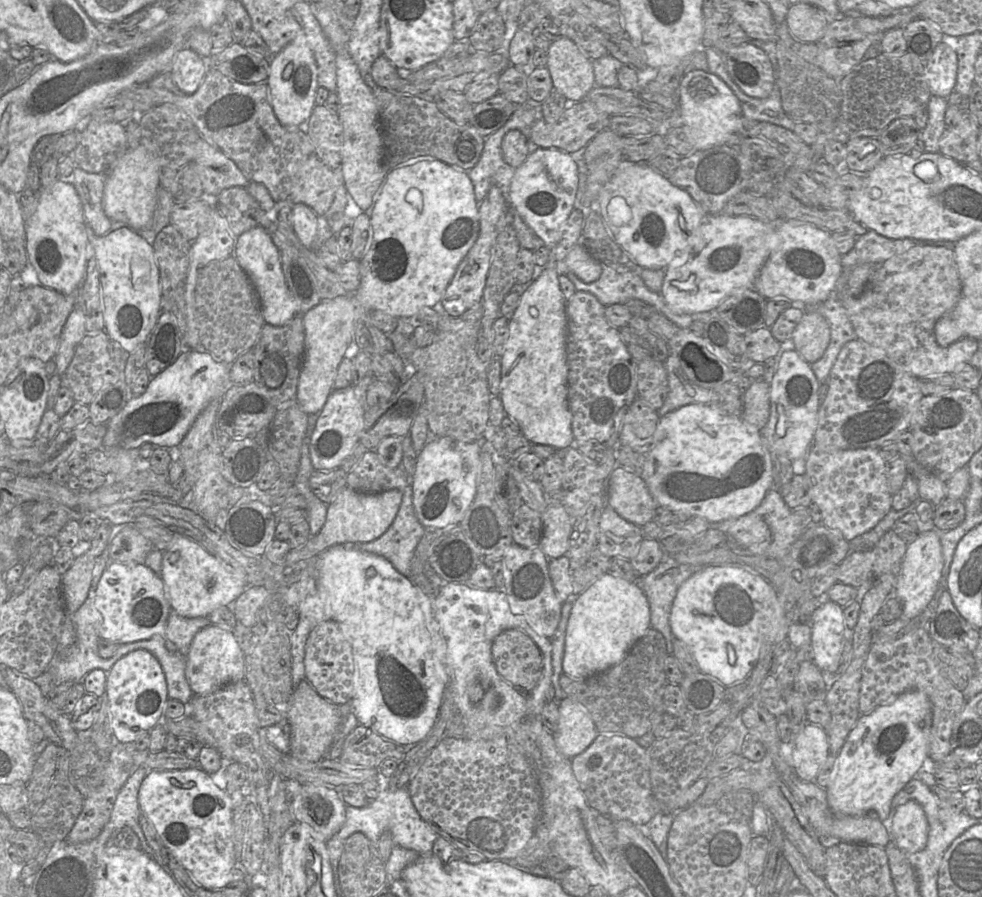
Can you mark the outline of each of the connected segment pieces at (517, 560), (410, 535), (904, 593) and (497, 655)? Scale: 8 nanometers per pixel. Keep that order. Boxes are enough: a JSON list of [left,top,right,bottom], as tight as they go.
[[503,543,562,639],[340,485,425,577],[894,529,943,620],[491,629,543,694]]

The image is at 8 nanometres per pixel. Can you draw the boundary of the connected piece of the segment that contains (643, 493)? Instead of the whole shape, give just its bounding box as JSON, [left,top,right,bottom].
[607,465,658,527]

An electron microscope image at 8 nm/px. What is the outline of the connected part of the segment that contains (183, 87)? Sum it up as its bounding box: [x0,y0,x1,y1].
[169,46,207,94]

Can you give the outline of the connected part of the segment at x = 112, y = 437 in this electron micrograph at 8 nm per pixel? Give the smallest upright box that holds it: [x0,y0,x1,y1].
[103,351,233,449]

